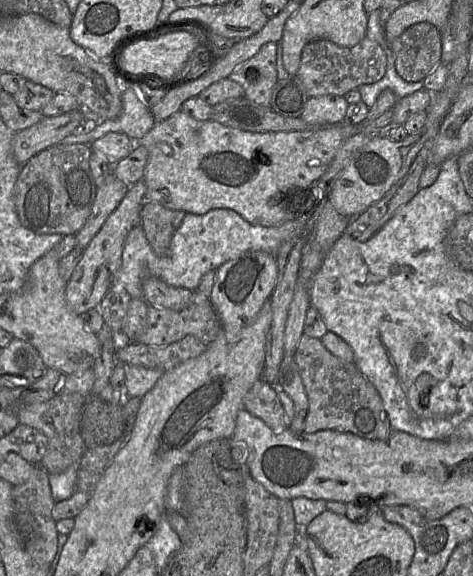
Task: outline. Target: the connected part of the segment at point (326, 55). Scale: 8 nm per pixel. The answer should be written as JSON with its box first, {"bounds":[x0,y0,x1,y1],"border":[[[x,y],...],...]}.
{"bounds":[296,36,386,97],"border":[[[367,36],[351,47],[339,46],[327,39],[316,39],[304,46],[296,75],[309,97],[344,96],[363,84],[379,81],[386,72],[386,64],[386,55],[381,46]]]}

